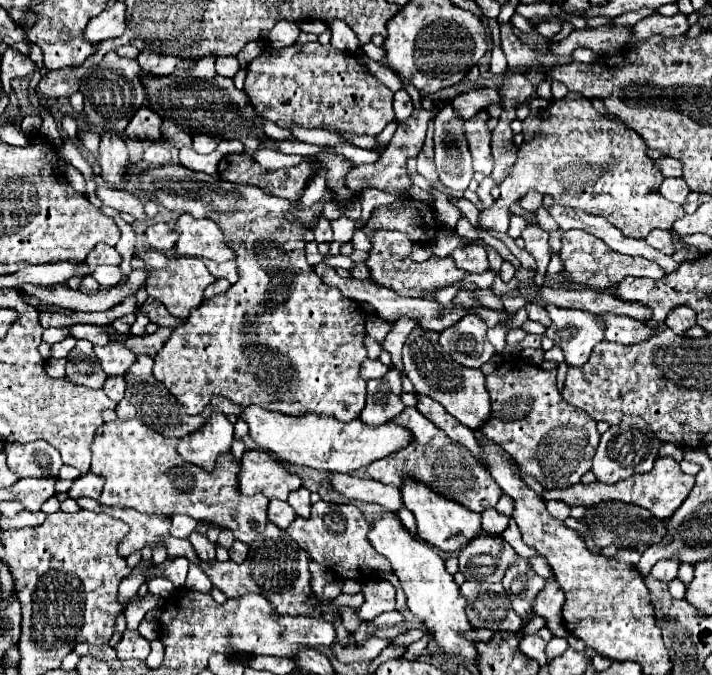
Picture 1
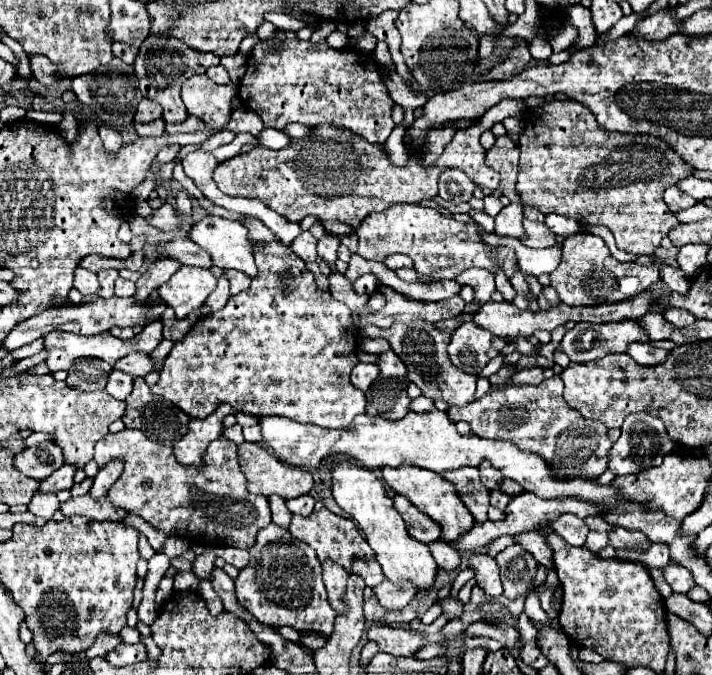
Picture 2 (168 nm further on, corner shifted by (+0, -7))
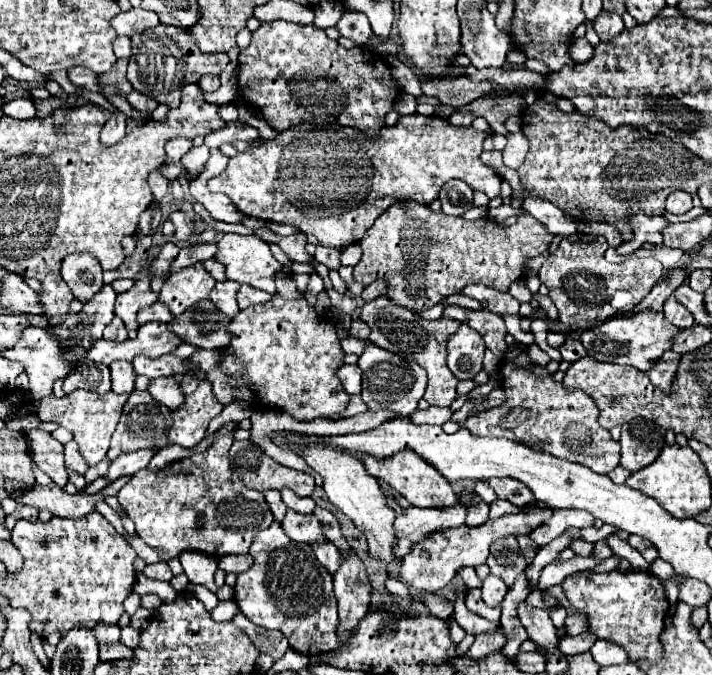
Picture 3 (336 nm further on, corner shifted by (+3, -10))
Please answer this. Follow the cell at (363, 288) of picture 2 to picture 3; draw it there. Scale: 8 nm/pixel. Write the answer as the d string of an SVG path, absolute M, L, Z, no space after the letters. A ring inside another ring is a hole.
M379 296L379 298L363 304L361 312L359 312L359 320L363 320L371 328L369 340L373 344L377 344L379 348L391 350L393 354L399 354L401 358L415 360L415 362L419 362L419 366L423 366L427 370L429 388L425 390L423 398L431 406L449 406L455 400L455 396L457 396L455 388L457 388L459 380L453 376L453 372L445 364L445 360L447 360L445 346L447 346L447 338L461 326L461 322L449 320L449 318L425 320L417 312L393 306L387 296Z

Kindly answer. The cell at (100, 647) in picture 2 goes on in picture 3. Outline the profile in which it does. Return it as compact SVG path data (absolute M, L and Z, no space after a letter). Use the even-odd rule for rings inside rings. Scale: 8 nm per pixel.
M99 624L93 630L95 630L95 636L97 636L97 642L99 644L117 642L119 640L119 634L121 634L121 628L117 624Z

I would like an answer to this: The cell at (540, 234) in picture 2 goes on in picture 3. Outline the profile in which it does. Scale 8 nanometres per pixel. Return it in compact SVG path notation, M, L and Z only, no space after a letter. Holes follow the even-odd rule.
M397 202L387 208L361 238L359 244L363 248L363 258L353 268L353 278L363 286L369 286L375 280L383 280L387 282L387 298L393 304L409 308L413 312L421 312L435 304L441 304L447 296L461 292L469 284L483 282L485 286L491 286L499 292L507 292L509 286L521 278L525 260L543 254L551 242L553 234L531 214L519 216L517 224L513 226L499 226L497 222L487 218L469 222L459 216L433 212L429 206L417 202Z

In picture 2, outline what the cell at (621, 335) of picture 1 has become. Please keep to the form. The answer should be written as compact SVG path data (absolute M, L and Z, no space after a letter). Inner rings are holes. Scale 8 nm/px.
M640 341L630 343L626 353L628 353L636 363L642 363L642 365L662 363L662 359L666 359L666 355L668 355L668 351L658 349L658 347L654 347L652 343L640 343Z

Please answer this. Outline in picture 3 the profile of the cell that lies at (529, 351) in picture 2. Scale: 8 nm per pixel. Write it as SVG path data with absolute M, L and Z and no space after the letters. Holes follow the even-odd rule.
M471 310L467 324L483 336L487 348L497 358L501 358L507 352L507 330L499 314L493 314L487 310Z

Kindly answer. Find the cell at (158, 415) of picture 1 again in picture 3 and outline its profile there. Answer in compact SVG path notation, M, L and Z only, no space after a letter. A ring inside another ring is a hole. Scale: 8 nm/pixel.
M135 390L135 392L131 392L129 400L123 406L123 414L121 414L121 420L119 420L117 430L113 434L107 458L115 460L123 452L133 452L133 450L139 450L139 448L167 446L169 444L169 440L167 440L169 428L171 428L171 410L167 406L155 402L149 392L137 392Z

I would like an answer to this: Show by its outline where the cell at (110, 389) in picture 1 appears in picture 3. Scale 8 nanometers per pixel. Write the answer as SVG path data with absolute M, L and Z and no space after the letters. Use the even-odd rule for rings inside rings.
M119 360L119 362L113 362L111 366L111 380L113 380L113 392L133 392L135 388L135 370L133 370L133 364L127 362L127 360Z

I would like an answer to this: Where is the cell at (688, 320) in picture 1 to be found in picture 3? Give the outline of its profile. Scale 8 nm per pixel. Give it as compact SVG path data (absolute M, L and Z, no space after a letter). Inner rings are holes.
M673 296L673 298L667 298L663 312L665 312L665 318L667 318L671 324L679 326L679 328L691 328L691 326L695 324L691 312L689 312L675 296Z

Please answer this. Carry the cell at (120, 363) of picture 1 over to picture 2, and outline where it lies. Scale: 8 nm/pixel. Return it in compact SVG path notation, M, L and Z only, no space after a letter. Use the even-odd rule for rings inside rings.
M130 353L126 357L122 357L114 369L124 371L132 377L144 377L146 373L150 373L152 369L162 369L162 363L152 363L150 357L146 357L144 353Z

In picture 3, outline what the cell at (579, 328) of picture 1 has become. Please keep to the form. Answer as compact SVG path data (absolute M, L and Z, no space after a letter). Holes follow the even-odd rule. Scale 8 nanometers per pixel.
M641 310L633 316L619 316L611 318L595 330L587 330L581 334L581 342L587 350L589 356L593 356L599 362L611 362L611 364L621 364L621 366L633 366L641 372L651 370L653 362L663 356L665 350L671 350L673 338L679 334L679 328L673 326L671 322L665 320L663 312L655 310Z

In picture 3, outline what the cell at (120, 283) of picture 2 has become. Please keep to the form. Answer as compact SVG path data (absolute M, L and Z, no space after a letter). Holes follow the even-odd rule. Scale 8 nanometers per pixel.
M149 274L139 276L129 292L117 296L115 316L119 316L129 330L137 330L139 324L129 324L129 322L135 322L137 312L141 308L149 306L149 304L155 304L157 298L159 298L159 294L151 290L151 278L149 278Z

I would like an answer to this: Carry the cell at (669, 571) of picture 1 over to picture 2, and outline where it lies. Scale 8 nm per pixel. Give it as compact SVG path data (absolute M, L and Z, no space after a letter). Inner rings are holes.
M666 565L664 567L664 579L676 593L688 593L688 589L694 585L694 579L690 571L682 565Z

